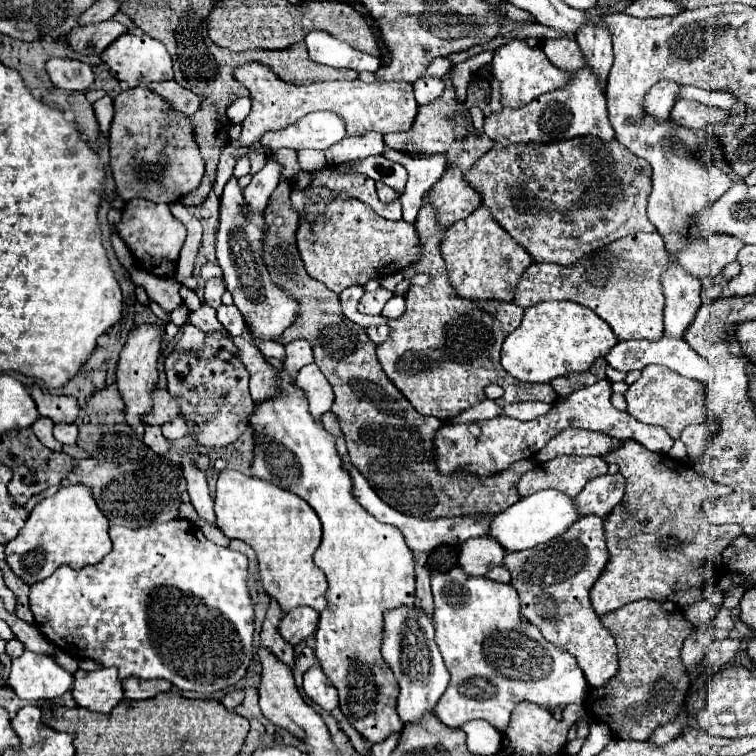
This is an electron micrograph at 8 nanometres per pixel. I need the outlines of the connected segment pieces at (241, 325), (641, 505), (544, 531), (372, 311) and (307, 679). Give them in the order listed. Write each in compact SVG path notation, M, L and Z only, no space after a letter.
M220 305L218 307L218 321L224 325L224 329L232 337L246 333L246 321L236 305Z
M622 441L618 449L608 451L602 457L606 463L616 463L622 477L626 479L626 493L622 501L610 511L604 519L604 539L610 553L608 565L600 573L598 581L590 589L590 601L598 615L606 615L614 609L624 607L626 603L638 599L656 599L666 601L678 589L690 589L694 585L702 585L714 589L726 571L722 563L722 551L738 537L742 531L738 525L712 525L704 515L704 501L728 495L732 489L710 481L690 469L686 461L676 461L664 453L652 453L644 445L636 441Z
M546 489L546 491L536 491L520 499L512 507L504 509L502 513L494 515L486 535L496 539L506 551L524 551L540 543L548 543L556 535L564 533L574 521L578 521L578 511L574 507L574 501L570 497L564 497L564 493Z
M378 287L376 291L366 291L364 297L360 299L358 303L358 311L360 313L368 313L368 315L380 315L382 313L382 307L386 305L386 301L392 297L394 293L390 293L388 289L382 289Z
M318 663L304 675L304 693L326 711L338 707L338 693L334 685L330 685L330 681L324 677L322 667Z

